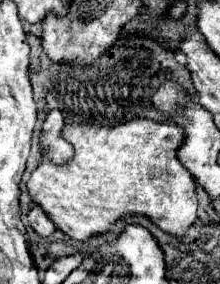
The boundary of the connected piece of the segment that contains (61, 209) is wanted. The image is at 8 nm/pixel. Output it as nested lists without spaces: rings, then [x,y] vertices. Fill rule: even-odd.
[[[130,120],[118,126],[66,126],[66,140],[72,142],[76,154],[70,164],[54,168],[48,160],[42,160],[40,166],[32,172],[28,182],[30,198],[54,220],[54,224],[74,240],[90,240],[112,230],[118,220],[128,216],[146,216],[160,230],[172,236],[186,236],[188,228],[196,222],[198,200],[196,200],[196,182],[188,176],[188,170],[178,160],[178,148],[186,140],[186,134],[180,126],[154,120]]]

